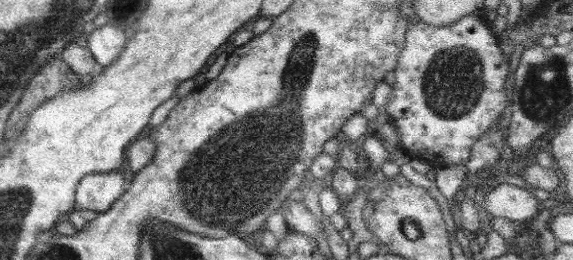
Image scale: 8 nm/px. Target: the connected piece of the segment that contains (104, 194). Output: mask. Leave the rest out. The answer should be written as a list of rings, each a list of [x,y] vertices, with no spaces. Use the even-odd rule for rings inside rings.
[[[118,171],[85,175],[76,188],[77,208],[107,212],[126,193],[128,179]]]

